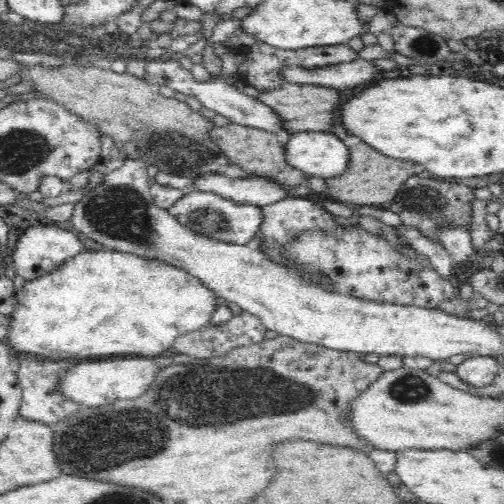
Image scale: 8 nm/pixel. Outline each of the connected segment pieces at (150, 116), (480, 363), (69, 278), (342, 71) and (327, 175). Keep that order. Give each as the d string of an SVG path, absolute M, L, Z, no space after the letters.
M72 62L62 67L26 66L20 75L23 80L33 81L36 90L45 93L47 98L63 104L78 116L95 122L103 135L111 135L115 139L120 152L127 157L140 158L149 165L157 165L159 171L195 178L214 174L218 168L233 164L211 136L211 132L219 128L214 121L202 116L199 110L190 108L186 101L180 102L175 97L167 98L152 90L144 78L128 72L116 73L103 63L94 67L82 67Z
M470 357L457 364L456 374L472 386L489 386L500 372L500 364L492 357Z
M105 248L99 252L85 250L64 260L64 264L56 270L26 280L13 296L16 304L10 315L12 320L5 342L16 352L44 356L50 361L64 358L84 360L116 354L142 354L148 357L150 354L160 354L168 350L178 336L209 324L217 308L215 294L196 277L166 263Z
M358 57L352 62L343 62L324 68L304 70L298 67L290 67L285 70L287 82L303 82L304 84L320 84L334 88L356 88L378 82L378 78L391 77L382 74L374 60L365 60Z
M297 131L286 138L287 161L314 177L332 180L350 168L351 150L334 132Z

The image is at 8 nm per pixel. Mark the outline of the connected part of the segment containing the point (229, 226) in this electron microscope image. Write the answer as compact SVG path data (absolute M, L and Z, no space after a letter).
M186 190L185 196L178 200L167 212L184 227L190 227L196 234L215 239L220 243L252 245L255 234L263 221L261 208L244 206L212 192Z

